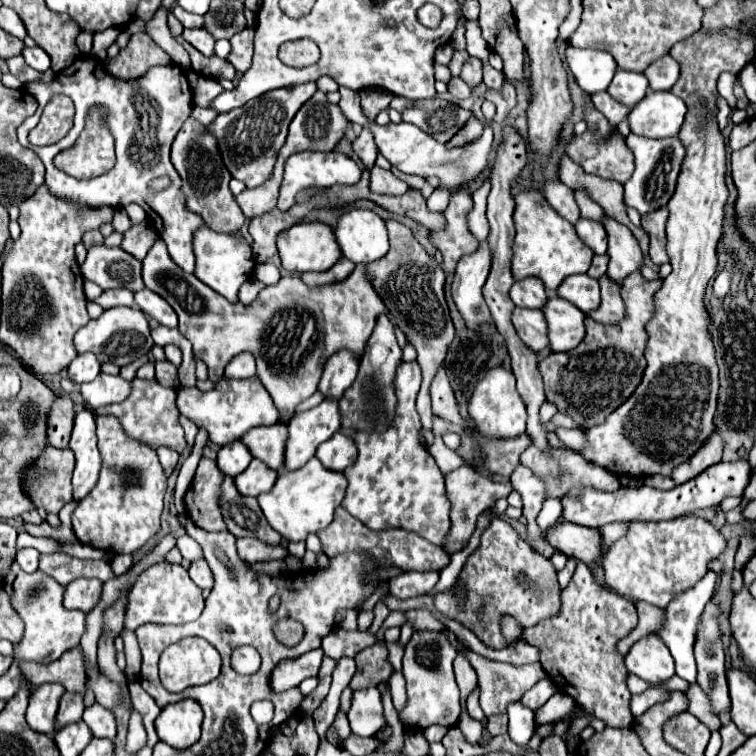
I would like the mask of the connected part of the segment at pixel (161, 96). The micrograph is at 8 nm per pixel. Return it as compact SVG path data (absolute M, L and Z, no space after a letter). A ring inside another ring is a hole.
M83 55L71 67L63 69L49 85L31 83L27 87L27 91L39 101L39 107L37 107L37 113L27 117L17 129L17 137L23 147L31 147L27 141L27 133L39 123L43 107L51 101L53 95L67 95L75 103L75 125L67 133L67 137L63 137L55 145L35 149L35 153L39 155L39 159L43 161L43 165L47 169L45 183L51 189L51 193L55 193L57 197L73 199L87 207L101 207L101 205L127 207L129 203L141 205L147 211L149 221L153 219L153 225L159 231L159 237L167 243L171 259L185 273L193 273L195 271L193 235L197 229L201 229L205 225L205 221L201 221L199 215L185 209L185 197L181 193L181 179L169 159L171 143L173 143L177 131L181 129L181 125L187 121L191 105L193 105L193 99L191 99L193 93L191 93L191 87L187 83L183 69L177 65L153 67L145 77L141 77L137 81L119 81L119 79L111 77L103 69L103 65L99 61L95 61L95 57ZM95 105L107 109L107 113L109 113L107 127L115 139L117 163L105 175L87 179L87 181L79 181L57 169L53 165L53 157L57 153L69 149L71 145L75 145L79 133L85 127L85 119L87 119L91 107L95 107ZM157 177L171 179L171 185L167 187L167 191L151 191L149 189L149 183Z

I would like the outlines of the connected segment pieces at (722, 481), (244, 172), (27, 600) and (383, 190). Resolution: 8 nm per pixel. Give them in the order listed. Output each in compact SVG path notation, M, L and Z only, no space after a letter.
M733 461L733 463L717 463L705 469L699 477L677 485L669 491L653 489L647 485L641 485L639 489L617 489L613 493L607 491L595 491L595 489L571 489L563 499L563 517L569 523L583 525L583 527L603 527L607 523L619 521L661 521L661 519L675 519L681 515L689 515L699 509L715 509L725 497L741 497L745 487L749 485L751 467L747 461Z
M313 81L303 85L293 85L287 89L275 89L245 103L235 111L219 115L211 125L207 125L207 133L211 133L217 139L221 159L225 167L229 167L235 179L243 181L247 187L257 187L269 179L273 165L277 161L277 153L287 139L287 129L291 119L295 117L299 107L307 99L311 99L315 91L317 85Z
M13 569L15 581L11 591L11 603L15 605L15 611L25 621L25 635L19 645L15 645L15 659L25 661L39 661L39 663L51 663L59 659L65 651L79 645L79 639L83 637L87 629L87 613L81 610L69 610L63 607L63 587L43 571L35 571L31 575L23 573L21 569Z
M375 167L373 171L371 171L371 183L369 183L369 187L371 187L371 191L373 193L381 193L381 195L403 195L407 189L409 189L409 185L407 183L403 183L403 181L399 181L391 171L385 171L385 169L381 169L381 167Z

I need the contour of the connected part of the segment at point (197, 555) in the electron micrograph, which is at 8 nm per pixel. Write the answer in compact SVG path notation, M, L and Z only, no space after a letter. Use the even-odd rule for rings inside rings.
M181 535L181 537L177 539L177 547L179 547L181 555L183 555L187 561L195 561L195 559L201 559L201 557L203 557L199 543L195 543L189 535Z

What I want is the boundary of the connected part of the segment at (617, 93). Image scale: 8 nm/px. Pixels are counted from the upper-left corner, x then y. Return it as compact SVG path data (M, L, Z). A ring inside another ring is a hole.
M617 71L607 93L617 99L619 103L627 107L635 107L647 93L649 81L643 73L633 73L633 71Z

